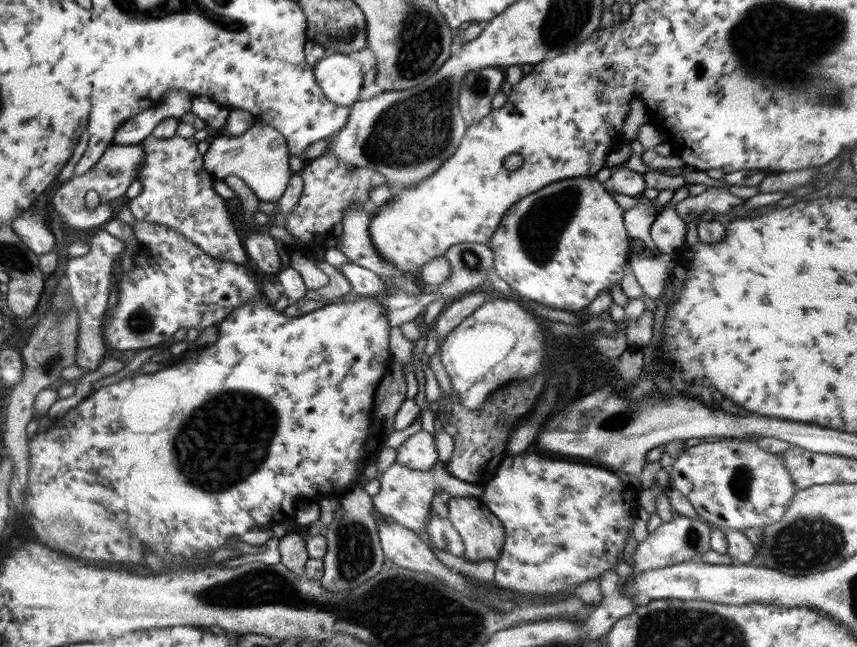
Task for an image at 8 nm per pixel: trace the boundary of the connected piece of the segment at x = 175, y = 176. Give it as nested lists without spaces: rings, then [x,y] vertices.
[[[148,136],[141,145],[145,155],[140,168],[137,168],[136,179],[142,183],[142,191],[128,202],[128,208],[134,218],[170,227],[215,259],[251,267],[255,271],[257,281],[263,282],[267,300],[274,305],[282,296],[282,289],[274,280],[272,282],[264,280],[264,275],[250,263],[242,240],[230,218],[232,204],[214,191],[212,184],[215,178],[205,171],[203,154],[197,149],[195,138],[174,136],[168,140],[160,140],[154,136]]]

